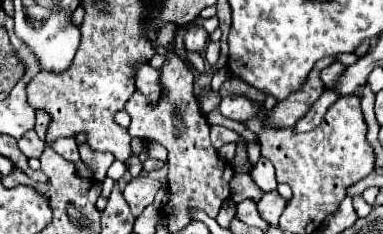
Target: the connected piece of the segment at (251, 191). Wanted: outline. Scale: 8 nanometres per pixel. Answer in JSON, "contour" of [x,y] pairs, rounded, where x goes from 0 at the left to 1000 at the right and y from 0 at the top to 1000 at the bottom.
{"contour":[[[619,735],[603,769],[603,846],[614,872],[624,872],[629,855],[640,846],[655,846],[655,855],[676,855],[687,838],[687,812],[671,803],[671,786],[655,769],[650,744],[634,744],[634,735]]]}

